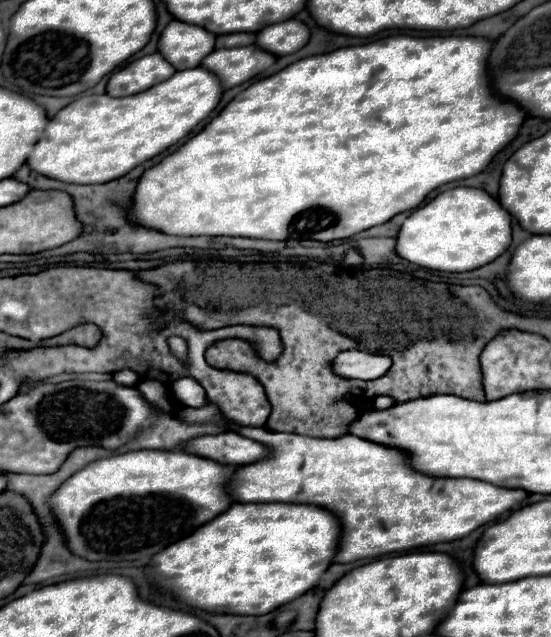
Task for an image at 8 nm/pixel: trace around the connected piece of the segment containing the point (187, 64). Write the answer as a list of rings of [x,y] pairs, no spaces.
[[[172,20],[160,36],[160,54],[176,68],[196,68],[214,50],[216,36],[200,26]]]

